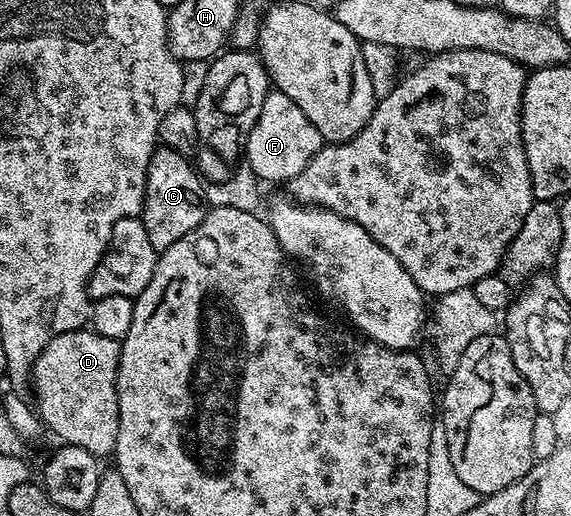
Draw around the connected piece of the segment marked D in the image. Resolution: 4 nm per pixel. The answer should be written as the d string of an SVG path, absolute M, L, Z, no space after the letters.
M93 329L65 331L53 335L48 345L34 362L32 388L38 398L37 414L47 428L50 427L62 438L63 444L79 447L95 457L113 456L116 445L116 433L120 425L118 416L118 358L122 348L119 340L112 337L100 337Z

